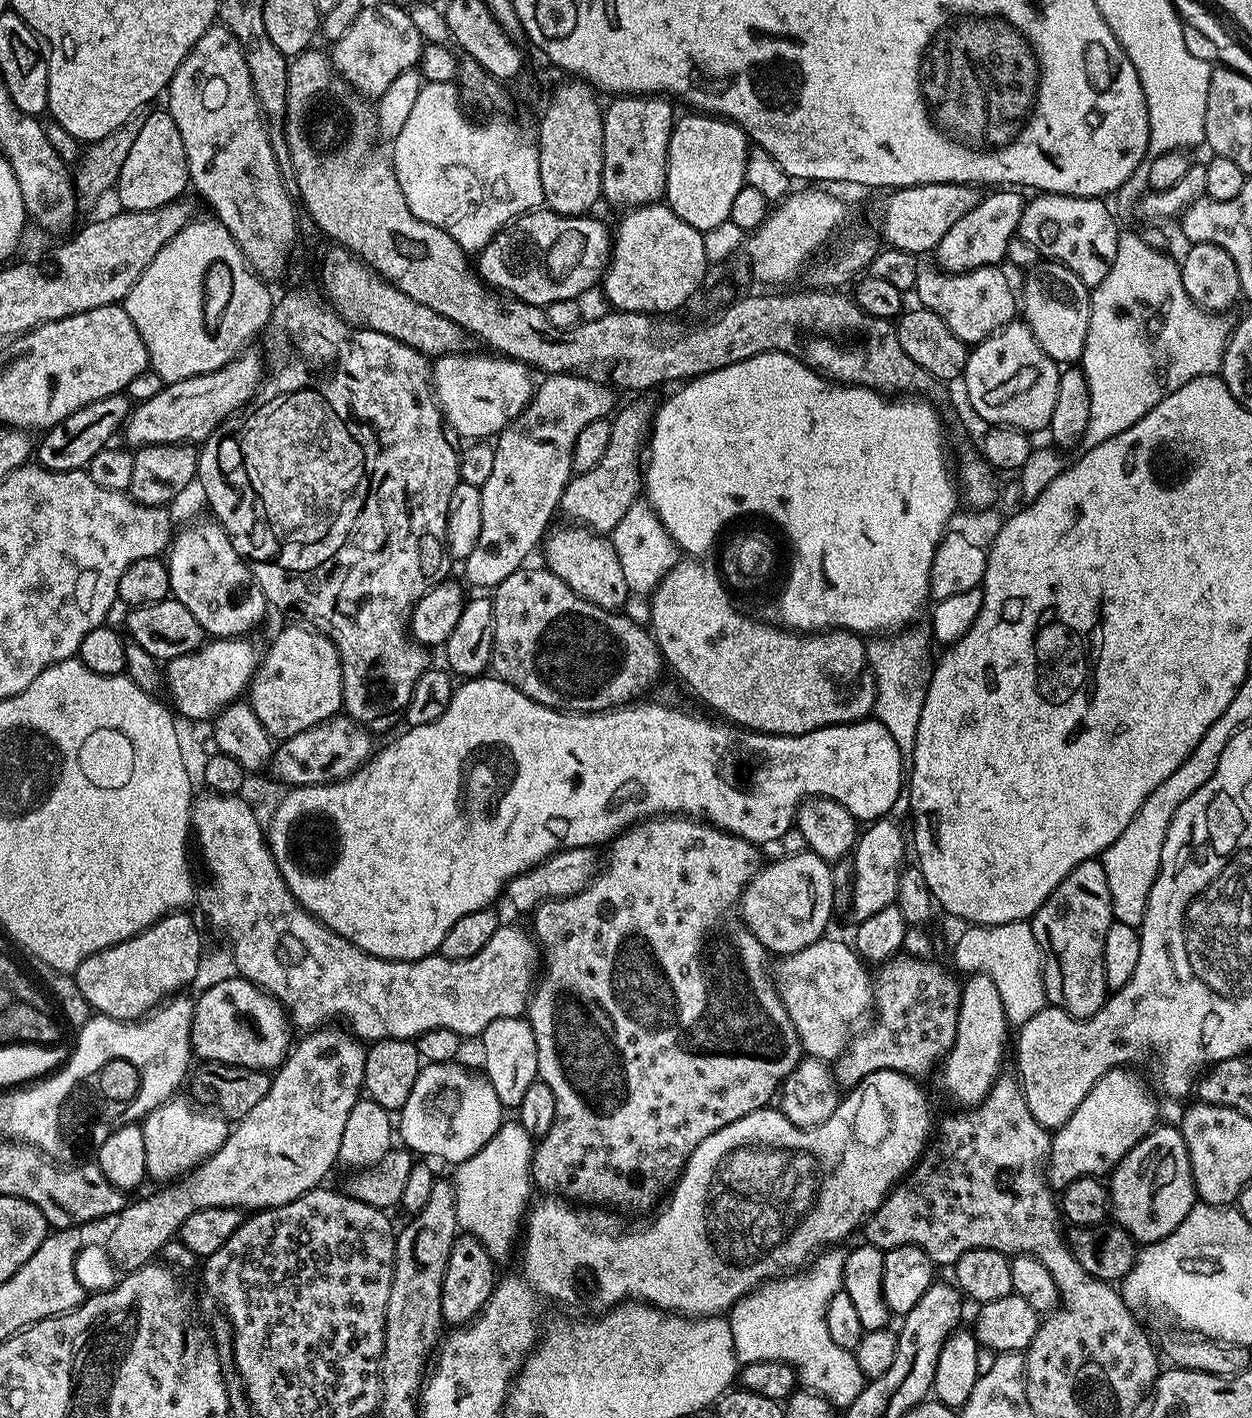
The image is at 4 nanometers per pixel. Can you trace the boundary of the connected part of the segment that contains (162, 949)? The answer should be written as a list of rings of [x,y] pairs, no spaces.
[[[184,910],[169,912],[145,932],[98,954],[90,954],[86,962],[79,964],[74,979],[91,1008],[115,1020],[137,1021],[149,1015],[161,1002],[187,989],[194,974],[198,974],[202,955],[200,932],[188,914]]]

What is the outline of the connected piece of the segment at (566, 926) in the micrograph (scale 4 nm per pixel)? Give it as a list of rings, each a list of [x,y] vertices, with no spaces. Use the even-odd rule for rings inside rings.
[[[661,814],[642,820],[615,837],[611,841],[610,847],[612,849],[608,852],[608,860],[606,856],[600,871],[596,873],[595,880],[589,882],[578,894],[567,896],[561,900],[547,900],[537,904],[530,916],[533,928],[531,928],[531,931],[534,933],[534,939],[542,953],[542,971],[535,981],[534,991],[528,997],[526,1019],[528,1025],[534,1030],[534,1042],[538,1046],[539,1079],[546,1086],[550,1086],[556,1103],[554,1122],[550,1126],[550,1130],[535,1141],[532,1150],[532,1183],[539,1191],[541,1188],[541,1193],[563,1198],[580,1206],[607,1206],[609,1209],[624,1207],[648,1208],[651,1204],[658,1203],[657,1205],[659,1205],[661,1203],[662,1197],[676,1183],[681,1168],[690,1158],[690,1154],[694,1154],[694,1150],[700,1142],[710,1138],[710,1134],[722,1130],[722,1126],[730,1126],[730,1122],[734,1122],[738,1118],[746,1118],[746,1114],[754,1114],[754,1110],[769,1107],[773,1103],[774,1097],[779,1093],[780,1085],[783,1084],[784,1079],[799,1066],[802,1059],[802,1049],[798,1034],[794,1030],[794,1022],[790,1022],[790,1014],[786,1014],[786,1006],[778,994],[776,981],[770,975],[770,960],[768,964],[770,953],[768,949],[762,946],[762,942],[758,942],[758,938],[754,938],[754,934],[744,925],[744,920],[740,917],[738,907],[740,895],[744,892],[744,885],[749,884],[762,867],[762,859],[760,860],[761,849],[757,845],[751,844],[749,840],[743,840],[741,836],[724,832],[703,819],[683,814]]]

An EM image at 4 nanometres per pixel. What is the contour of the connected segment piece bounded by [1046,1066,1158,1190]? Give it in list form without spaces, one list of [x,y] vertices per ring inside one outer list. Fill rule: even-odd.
[[[1121,1066],[1111,1068],[1082,1098],[1082,1106],[1066,1118],[1062,1127],[1052,1132],[1052,1149],[1048,1152],[1046,1175],[1053,1189],[1062,1190],[1083,1176],[1111,1173],[1113,1168],[1157,1127],[1156,1100],[1152,1092],[1135,1076],[1135,1071]]]

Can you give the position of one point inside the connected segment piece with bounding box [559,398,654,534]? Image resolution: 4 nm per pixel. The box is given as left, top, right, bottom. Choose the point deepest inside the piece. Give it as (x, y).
(597, 499)

